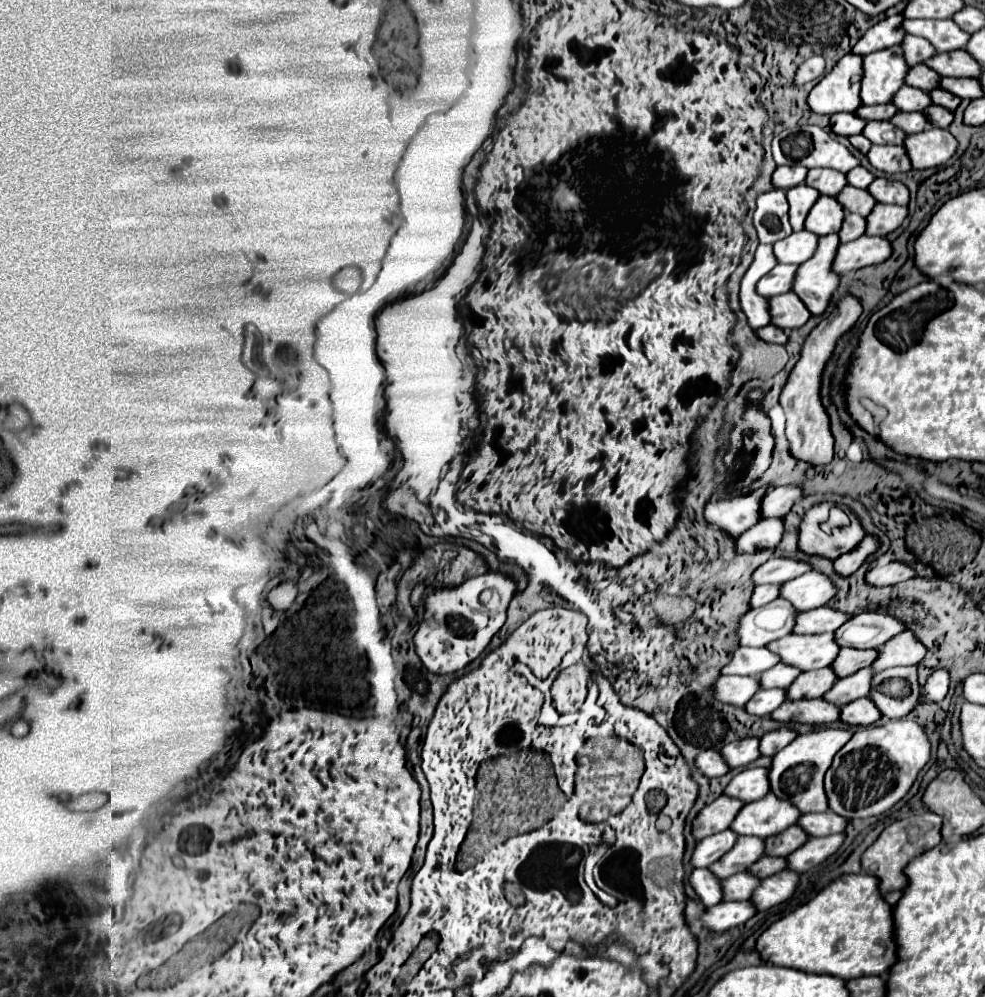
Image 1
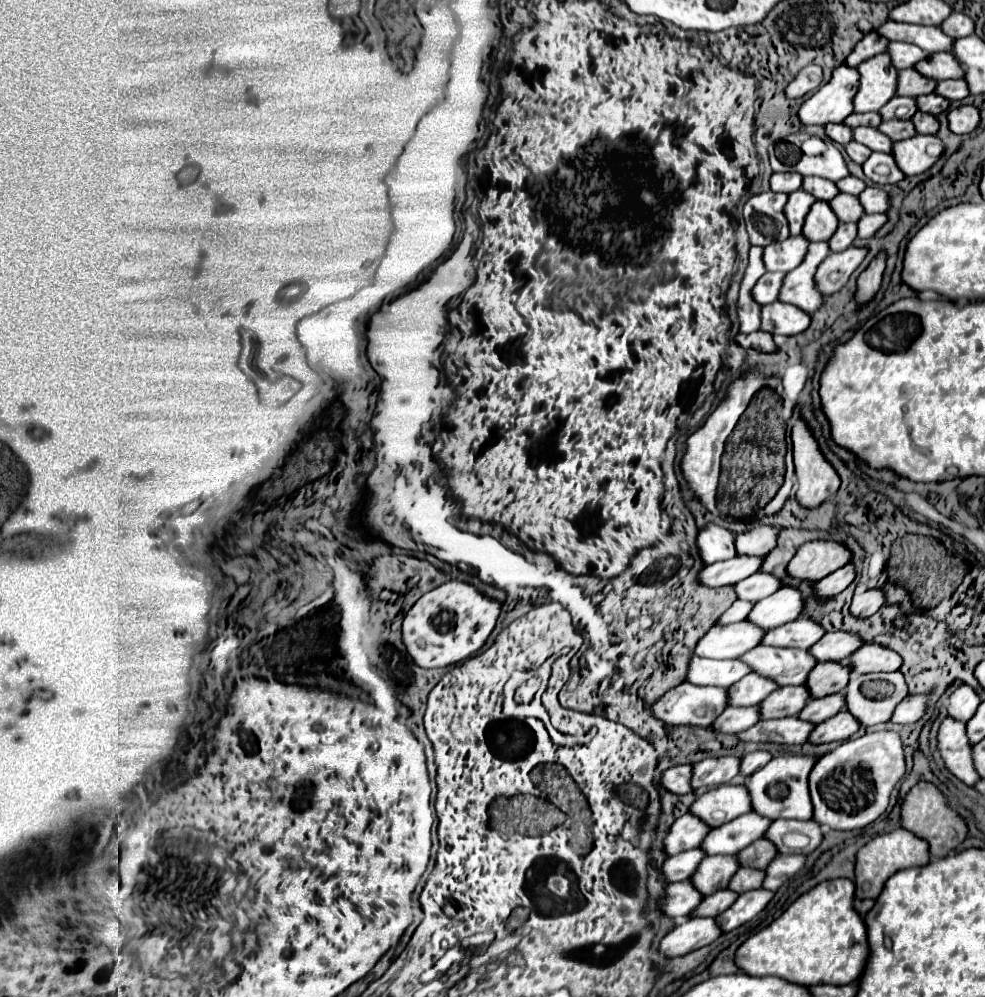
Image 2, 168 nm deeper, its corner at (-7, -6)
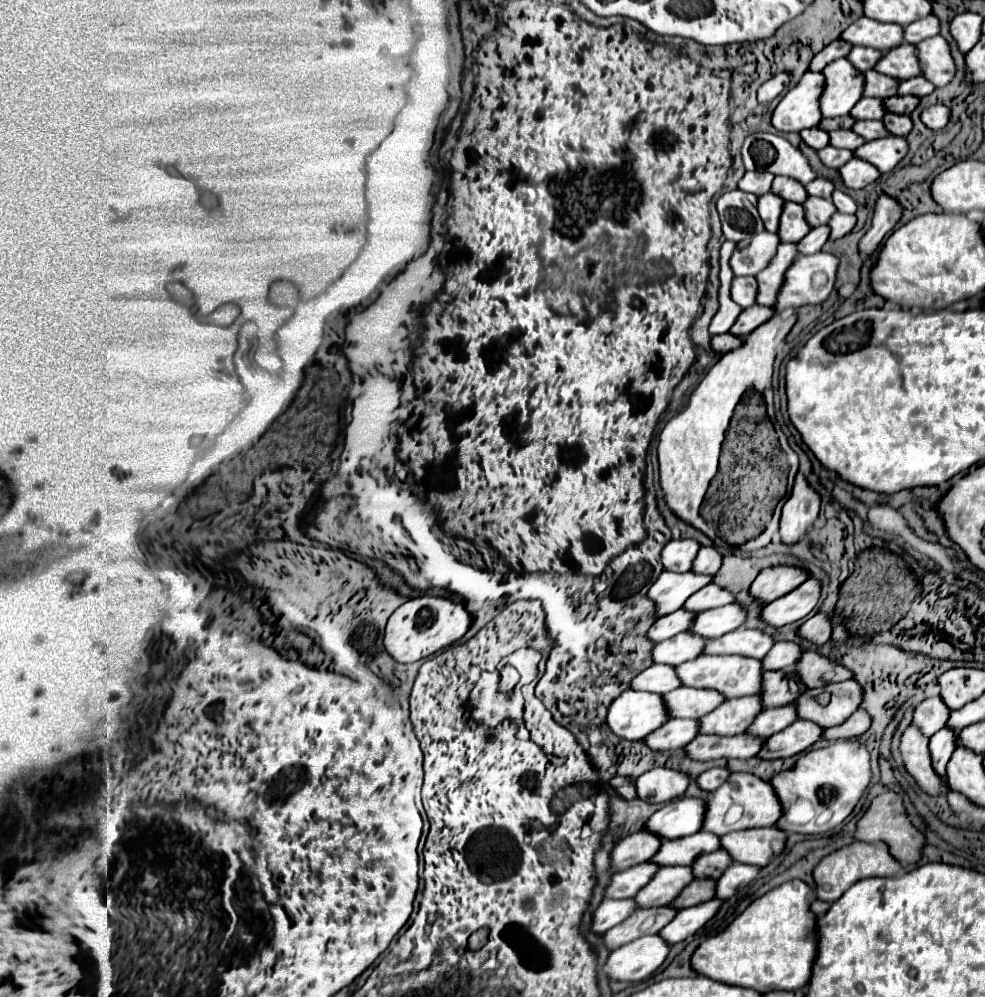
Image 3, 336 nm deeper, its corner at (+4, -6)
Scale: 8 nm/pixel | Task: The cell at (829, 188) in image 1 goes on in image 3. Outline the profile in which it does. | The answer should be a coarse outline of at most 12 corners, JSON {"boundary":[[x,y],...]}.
{"boundary":[[775,177],[771,193],[783,201],[801,203],[803,185],[791,177]]}

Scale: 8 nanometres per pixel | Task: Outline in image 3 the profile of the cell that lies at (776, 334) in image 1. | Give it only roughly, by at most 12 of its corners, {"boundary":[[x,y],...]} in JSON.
{"boundary":[[731,333],[713,335],[711,349],[715,353],[727,353],[741,343]]}

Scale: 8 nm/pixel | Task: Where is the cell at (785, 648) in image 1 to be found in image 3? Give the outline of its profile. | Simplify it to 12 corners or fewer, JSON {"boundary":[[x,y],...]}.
{"boundary":[[701,655],[675,667],[683,687],[725,699],[761,689],[761,661]]}

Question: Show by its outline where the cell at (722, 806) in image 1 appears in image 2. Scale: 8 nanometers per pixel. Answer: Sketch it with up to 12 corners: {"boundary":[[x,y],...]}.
{"boundary":[[690,813],[664,839],[666,853],[700,847],[712,827]]}

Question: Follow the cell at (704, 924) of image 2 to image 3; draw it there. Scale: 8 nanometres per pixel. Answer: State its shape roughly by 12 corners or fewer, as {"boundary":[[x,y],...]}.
{"boundary":[[657,935],[609,953],[605,973],[641,981],[661,967],[671,945]]}

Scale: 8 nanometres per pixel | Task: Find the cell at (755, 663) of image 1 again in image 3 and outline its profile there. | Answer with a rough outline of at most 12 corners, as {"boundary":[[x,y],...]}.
{"boundary":[[651,665],[629,689],[669,693],[677,689],[671,665]]}

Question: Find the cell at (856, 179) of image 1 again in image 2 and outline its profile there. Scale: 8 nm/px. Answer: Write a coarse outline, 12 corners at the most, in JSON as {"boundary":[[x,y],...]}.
{"boundary":[[858,177],[838,181],[840,191],[864,191],[866,183]]}

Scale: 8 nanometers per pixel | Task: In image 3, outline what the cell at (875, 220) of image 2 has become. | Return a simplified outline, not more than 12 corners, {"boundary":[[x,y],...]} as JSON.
{"boundary":[[835,213],[829,219],[829,239],[847,235],[857,223],[855,215]]}

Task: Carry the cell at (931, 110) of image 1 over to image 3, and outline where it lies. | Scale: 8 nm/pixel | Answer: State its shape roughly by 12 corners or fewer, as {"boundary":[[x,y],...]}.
{"boundary":[[885,113],[885,129],[891,135],[905,135],[913,127],[909,115]]}

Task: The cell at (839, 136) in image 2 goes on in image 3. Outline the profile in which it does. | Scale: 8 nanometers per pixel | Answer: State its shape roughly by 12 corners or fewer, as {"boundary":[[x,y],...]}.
{"boundary":[[817,127],[801,131],[811,149],[829,145],[829,135]]}

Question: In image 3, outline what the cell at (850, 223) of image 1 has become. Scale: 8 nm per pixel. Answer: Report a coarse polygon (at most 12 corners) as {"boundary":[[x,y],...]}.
{"boundary":[[829,227],[811,229],[799,243],[801,255],[821,251],[829,239]]}

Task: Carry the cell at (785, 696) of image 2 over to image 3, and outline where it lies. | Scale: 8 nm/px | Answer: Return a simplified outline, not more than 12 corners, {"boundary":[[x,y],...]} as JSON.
{"boundary":[[761,697],[723,701],[699,719],[701,735],[739,735]]}

